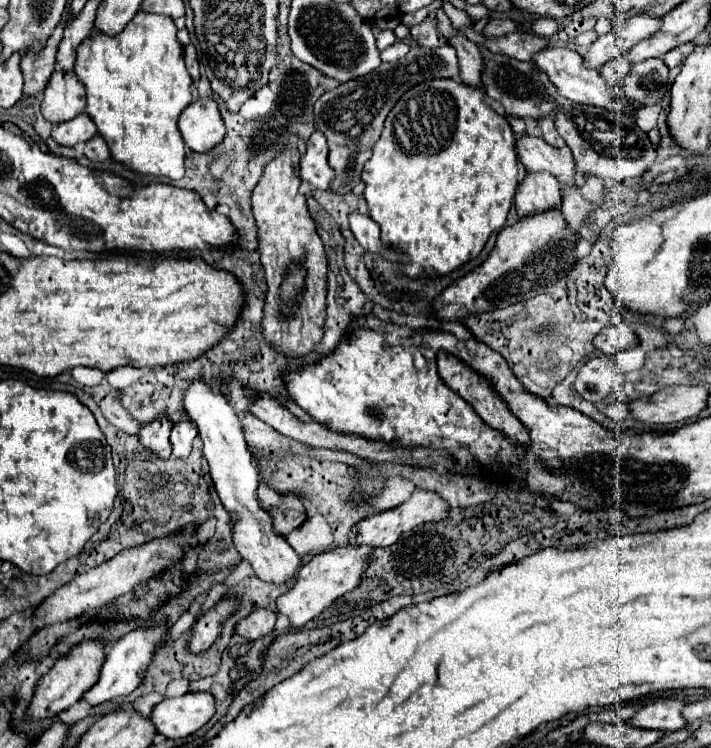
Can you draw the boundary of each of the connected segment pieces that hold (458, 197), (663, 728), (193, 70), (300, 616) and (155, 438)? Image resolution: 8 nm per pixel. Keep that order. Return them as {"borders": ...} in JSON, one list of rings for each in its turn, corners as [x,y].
{"borders":[[[[434,78],[434,80],[426,80],[420,82],[418,86],[410,88],[398,102],[396,106],[390,110],[386,122],[384,122],[384,130],[380,140],[376,142],[376,146],[372,148],[372,158],[366,162],[364,170],[362,170],[362,180],[366,182],[366,190],[364,190],[364,198],[368,202],[368,210],[370,210],[370,218],[380,226],[382,230],[382,240],[388,244],[396,244],[396,248],[400,248],[406,256],[408,262],[402,268],[404,274],[408,276],[418,276],[422,274],[422,270],[428,272],[438,272],[438,274],[448,274],[452,270],[456,270],[458,266],[462,266],[464,262],[476,258],[486,240],[490,238],[490,234],[498,228],[504,226],[508,210],[512,206],[512,200],[516,196],[516,188],[518,188],[518,154],[516,154],[516,138],[514,132],[506,120],[504,114],[498,114],[496,110],[492,110],[492,106],[486,104],[484,100],[484,90],[482,88],[472,88],[464,82],[456,82],[452,78]]],[[[658,700],[648,706],[644,706],[634,718],[632,724],[636,728],[650,728],[660,732],[674,732],[682,730],[686,726],[686,720],[682,716],[684,710],[682,700]]],[[[192,44],[184,46],[184,60],[186,60],[186,68],[188,68],[188,72],[190,72],[192,80],[194,80],[194,82],[198,82],[198,78],[200,78],[200,70],[198,70],[198,56],[196,56],[196,48],[194,48]]],[[[346,546],[334,548],[322,554],[316,554],[308,564],[304,564],[296,576],[294,586],[276,600],[278,614],[288,616],[292,628],[302,628],[306,622],[316,618],[324,608],[328,608],[336,598],[354,590],[360,582],[362,572],[366,570],[366,560],[372,554],[372,548],[364,546]]],[[[158,418],[140,430],[138,434],[140,444],[144,444],[144,448],[148,448],[158,458],[170,458],[172,454],[172,444],[168,440],[170,430],[172,430],[172,422],[168,418]]]]}

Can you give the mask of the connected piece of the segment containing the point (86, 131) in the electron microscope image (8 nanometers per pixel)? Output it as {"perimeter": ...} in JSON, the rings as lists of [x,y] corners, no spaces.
{"perimeter":[[[80,114],[80,116],[76,116],[64,124],[58,124],[58,128],[54,126],[54,130],[52,130],[52,138],[64,146],[84,144],[96,134],[98,134],[96,124],[88,114]]]}

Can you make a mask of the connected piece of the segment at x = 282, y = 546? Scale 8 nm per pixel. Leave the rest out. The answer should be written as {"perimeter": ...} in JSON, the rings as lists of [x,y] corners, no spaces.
{"perimeter":[[[194,382],[184,396],[184,408],[190,420],[196,424],[198,434],[204,442],[204,458],[210,464],[210,474],[212,474],[216,492],[224,508],[230,514],[236,514],[236,520],[230,522],[236,550],[244,560],[250,562],[256,576],[260,576],[262,580],[274,582],[274,584],[286,582],[296,574],[300,558],[294,552],[294,548],[288,544],[286,536],[274,530],[272,516],[268,514],[268,510],[262,508],[262,504],[256,498],[258,468],[252,462],[250,450],[246,446],[242,428],[238,424],[238,418],[232,406],[226,402],[222,394],[212,392],[204,382]]]}

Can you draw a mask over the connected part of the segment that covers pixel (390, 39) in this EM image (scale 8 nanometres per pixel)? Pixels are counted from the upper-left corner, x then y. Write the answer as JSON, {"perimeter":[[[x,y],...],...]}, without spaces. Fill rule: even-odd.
{"perimeter":[[[384,29],[379,32],[376,37],[376,44],[379,51],[386,49],[388,46],[396,42],[397,37],[394,34],[394,31],[389,29]]]}

